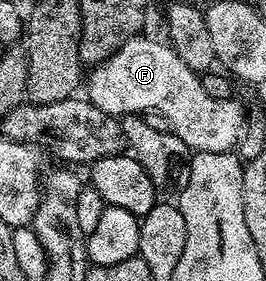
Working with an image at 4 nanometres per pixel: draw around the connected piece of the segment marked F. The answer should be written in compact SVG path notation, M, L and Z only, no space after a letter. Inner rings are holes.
M140 36L130 38L124 46L117 48L113 56L109 56L90 71L91 79L87 82L85 97L101 112L122 116L124 114L144 115L148 110L161 112L165 120L169 120L169 130L187 146L191 152L231 152L238 147L239 138L245 129L243 108L235 102L234 97L225 100L213 100L209 92L205 92L202 77L185 64L172 50L166 41L154 42L151 38Z

